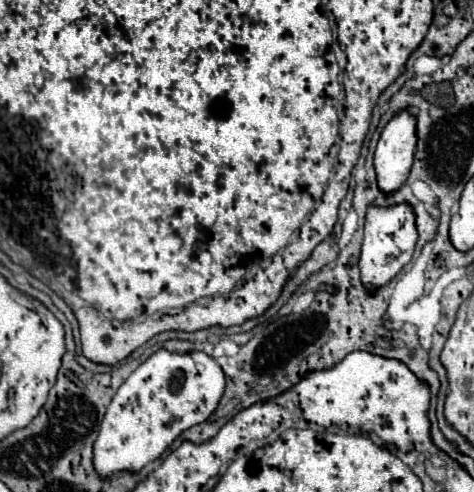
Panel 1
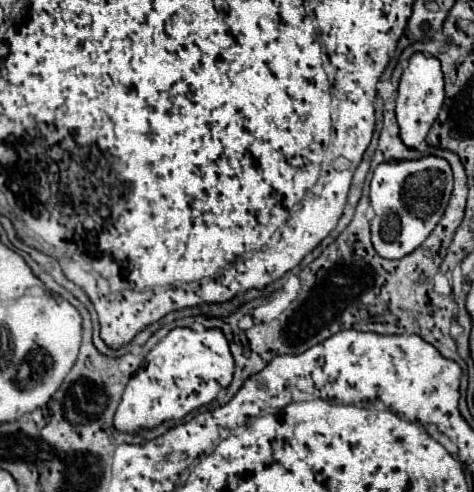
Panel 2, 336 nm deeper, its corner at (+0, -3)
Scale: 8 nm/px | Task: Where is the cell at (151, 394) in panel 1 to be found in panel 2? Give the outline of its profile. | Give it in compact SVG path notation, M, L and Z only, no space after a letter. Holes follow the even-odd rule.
M174 328L150 350L144 366L130 378L114 414L114 428L136 434L142 428L156 428L166 420L184 418L192 410L210 404L222 388L228 388L232 372L234 360L228 340L220 330L196 332L190 328Z

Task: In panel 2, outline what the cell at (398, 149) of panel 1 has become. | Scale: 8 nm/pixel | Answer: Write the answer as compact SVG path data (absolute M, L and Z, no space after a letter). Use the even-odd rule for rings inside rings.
M414 54L410 58L408 68L404 70L404 74L400 78L398 96L396 96L396 120L398 120L398 128L400 128L400 138L406 148L416 150L424 142L442 104L444 104L444 80L442 80L440 62L432 56Z

